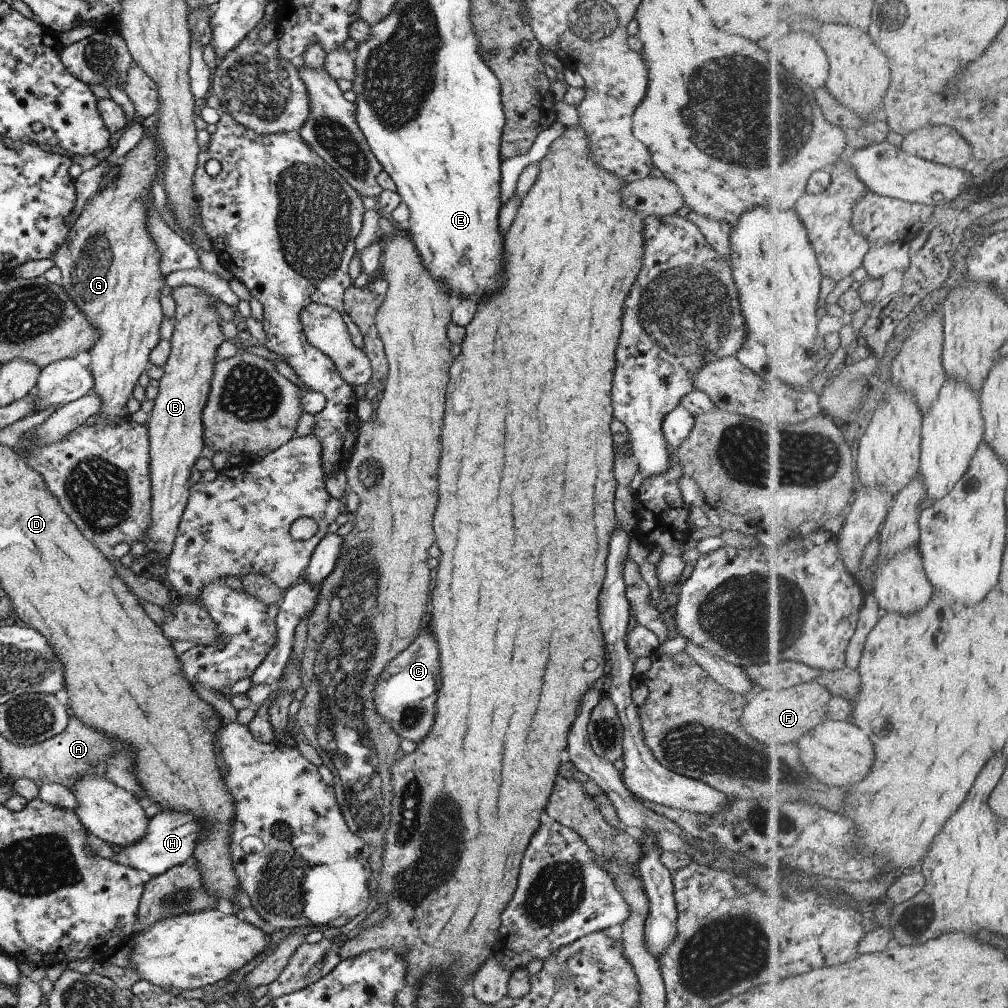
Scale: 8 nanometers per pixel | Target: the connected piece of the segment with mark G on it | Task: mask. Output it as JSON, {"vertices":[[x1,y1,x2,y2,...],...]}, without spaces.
{"vertices":[[143,134,135,146,122,156,117,166,118,170,112,179,85,201,82,212,68,232,66,241,49,258,60,270,58,284,61,284,100,334,97,342,88,350,89,372,94,380,91,392,98,396,101,403,99,418,113,424,129,417,129,412,125,409,126,400,131,397,132,388,141,372,145,372,150,366,148,354,158,343,159,323,163,318,159,307,159,296,162,295,159,293,159,282,163,279,160,271,160,252,146,227,149,189,154,179,160,180,161,170,153,137]]}

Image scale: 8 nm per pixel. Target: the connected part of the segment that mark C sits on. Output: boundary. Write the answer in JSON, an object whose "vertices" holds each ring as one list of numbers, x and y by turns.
{"vertices":[[427,624,418,635,404,648,378,676,372,690,373,705,381,718,397,736,411,742,419,742,427,736,433,716,435,703,440,689,440,662,436,640]]}

